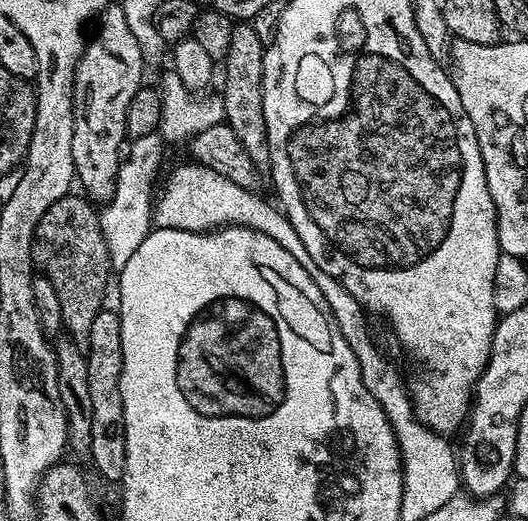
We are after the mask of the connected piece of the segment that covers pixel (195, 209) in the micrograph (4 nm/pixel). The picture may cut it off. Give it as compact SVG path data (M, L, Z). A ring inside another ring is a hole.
M190 164L179 166L171 174L167 187L162 187L157 198L157 222L165 230L194 230L210 232L224 226L247 226L250 230L269 236L269 240L277 240L301 268L317 266L317 260L305 248L301 236L297 236L297 228L283 213L274 201L266 202L262 193L241 188L241 184L233 184L233 180L225 180L213 168Z

